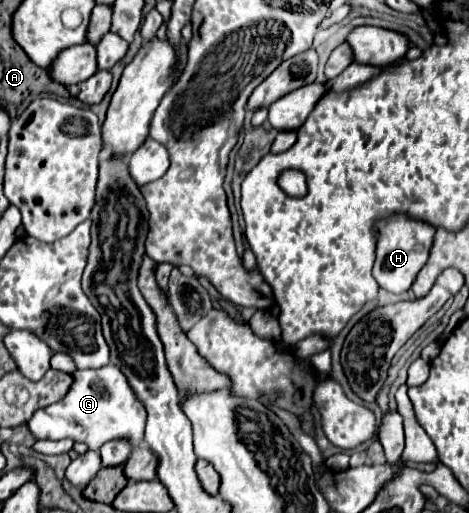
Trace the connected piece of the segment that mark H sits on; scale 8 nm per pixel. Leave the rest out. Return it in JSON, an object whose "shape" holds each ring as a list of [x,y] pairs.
{"shape":[[[392,216],[390,220],[378,222],[378,248],[376,248],[376,264],[372,270],[372,276],[376,278],[378,286],[394,294],[406,292],[412,286],[416,272],[428,260],[434,232],[436,230],[430,228],[430,224],[414,222],[406,216]]]}

